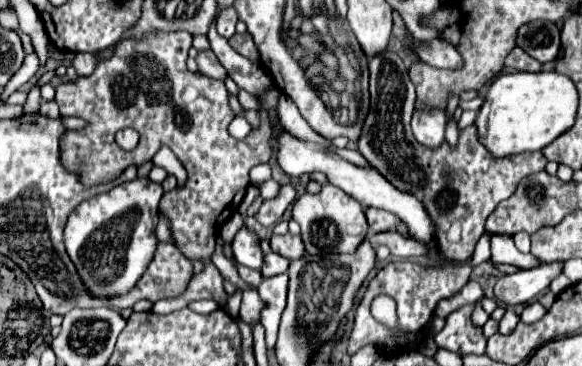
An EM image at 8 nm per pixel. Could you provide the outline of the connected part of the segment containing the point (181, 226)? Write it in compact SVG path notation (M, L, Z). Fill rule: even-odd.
M187 31L177 33L147 33L141 39L123 39L117 47L117 57L99 61L93 75L81 77L77 83L61 83L57 87L55 101L63 117L79 117L87 121L85 129L67 129L61 137L61 165L75 173L83 187L93 187L101 183L115 181L129 165L143 165L153 159L161 145L167 145L187 171L187 183L165 191L159 211L169 221L171 239L179 251L189 259L211 259L215 251L215 239L219 227L239 209L245 191L249 187L249 169L267 163L273 155L271 127L265 111L260 110L260 126L252 129L243 141L229 135L227 127L233 121L233 111L229 107L229 91L223 81L215 81L201 73L191 73L187 69L187 57L191 49L193 35ZM131 127L141 135L135 151L123 151L115 143L115 133L119 129Z

